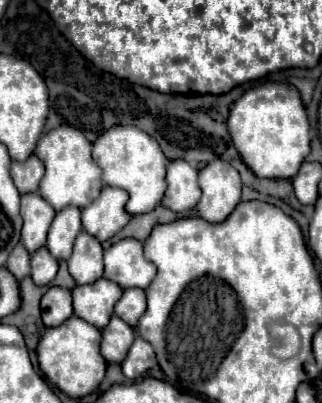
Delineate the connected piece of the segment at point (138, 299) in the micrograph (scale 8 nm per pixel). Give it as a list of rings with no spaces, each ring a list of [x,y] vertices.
[[[126,288],[114,308],[114,314],[120,316],[126,324],[130,324],[134,328],[138,324],[140,316],[144,314],[144,308],[146,308],[144,290],[142,288]]]

